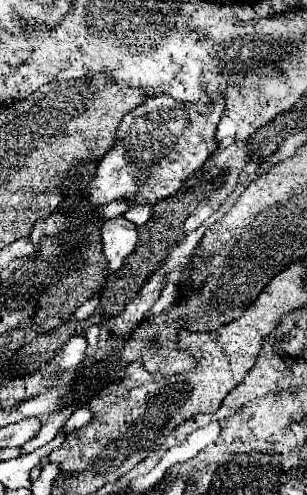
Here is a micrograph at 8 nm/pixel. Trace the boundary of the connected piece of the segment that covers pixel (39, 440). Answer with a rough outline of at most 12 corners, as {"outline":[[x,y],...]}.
{"outline":[[49,414],[38,435],[22,447],[29,454],[56,437],[61,428],[54,426]]}

